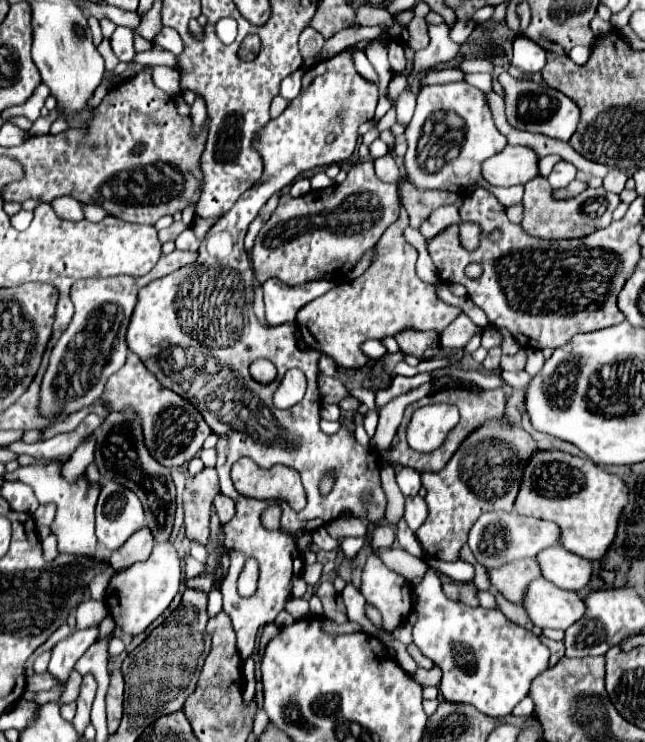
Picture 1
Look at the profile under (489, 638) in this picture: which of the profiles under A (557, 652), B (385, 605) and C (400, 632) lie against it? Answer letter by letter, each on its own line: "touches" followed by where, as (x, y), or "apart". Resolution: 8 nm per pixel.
A: touches (548, 649)
B: touches (413, 596)
C: touches (411, 633)

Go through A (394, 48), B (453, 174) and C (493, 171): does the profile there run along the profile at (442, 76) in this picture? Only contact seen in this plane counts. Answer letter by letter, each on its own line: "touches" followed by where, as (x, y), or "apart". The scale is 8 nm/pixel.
A: apart
B: touches (443, 83)
C: apart

